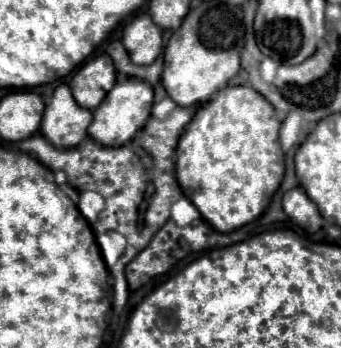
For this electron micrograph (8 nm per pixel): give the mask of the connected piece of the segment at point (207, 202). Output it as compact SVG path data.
M226 86L196 112L176 148L176 180L218 232L254 222L270 204L284 176L284 152L278 142L280 120L272 104L250 86Z

